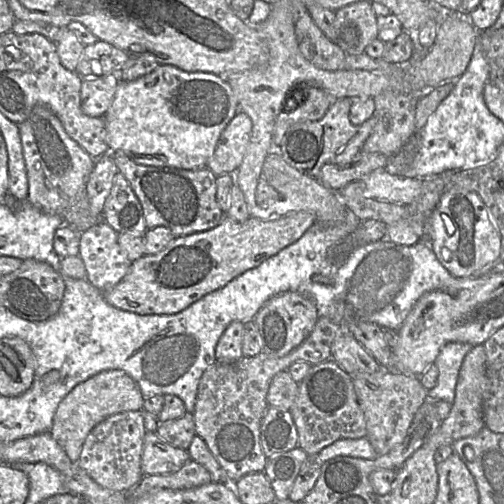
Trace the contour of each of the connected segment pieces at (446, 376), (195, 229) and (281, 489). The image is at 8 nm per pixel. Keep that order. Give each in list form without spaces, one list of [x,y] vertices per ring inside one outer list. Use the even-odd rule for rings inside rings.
[[[449,342],[444,345],[434,363],[438,367],[438,380],[428,391],[428,397],[453,404],[459,372],[467,353],[473,345],[464,342]]]
[[[115,152],[113,156],[118,171],[128,180],[142,205],[148,229],[164,226],[169,228],[175,237],[181,237],[213,229],[218,226],[225,217],[226,213],[220,209],[216,200],[217,176],[207,167],[197,170],[154,167],[138,164],[122,152]]]
[[[296,447],[268,458],[264,473],[276,499],[289,499],[291,488],[307,455],[302,448]]]

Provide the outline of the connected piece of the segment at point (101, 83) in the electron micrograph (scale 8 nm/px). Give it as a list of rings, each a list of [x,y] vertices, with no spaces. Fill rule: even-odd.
[[[110,74],[97,79],[83,79],[81,109],[90,117],[103,117],[109,109],[121,79]]]

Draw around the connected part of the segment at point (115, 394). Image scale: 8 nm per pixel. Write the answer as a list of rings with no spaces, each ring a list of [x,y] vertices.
[[[120,369],[104,370],[77,384],[59,403],[50,433],[71,461],[77,462],[89,432],[111,415],[142,410],[145,398],[137,382]]]

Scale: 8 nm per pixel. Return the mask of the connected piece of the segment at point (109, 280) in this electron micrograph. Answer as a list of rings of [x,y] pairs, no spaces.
[[[101,220],[79,234],[78,256],[84,262],[86,279],[102,292],[111,289],[132,263],[118,243],[119,233]]]

